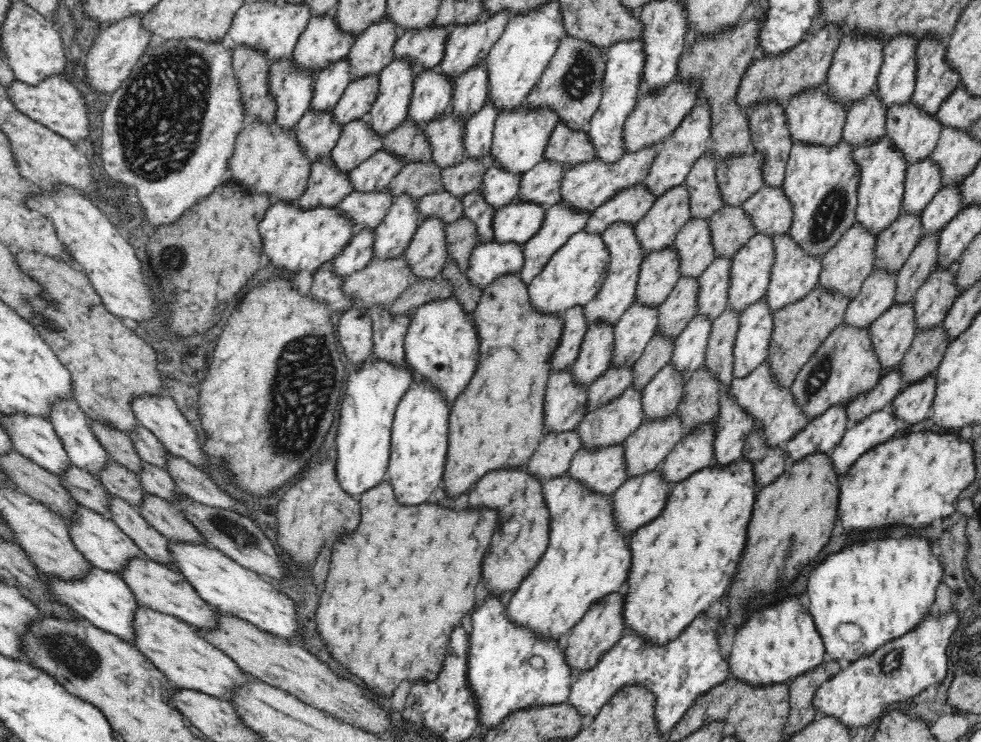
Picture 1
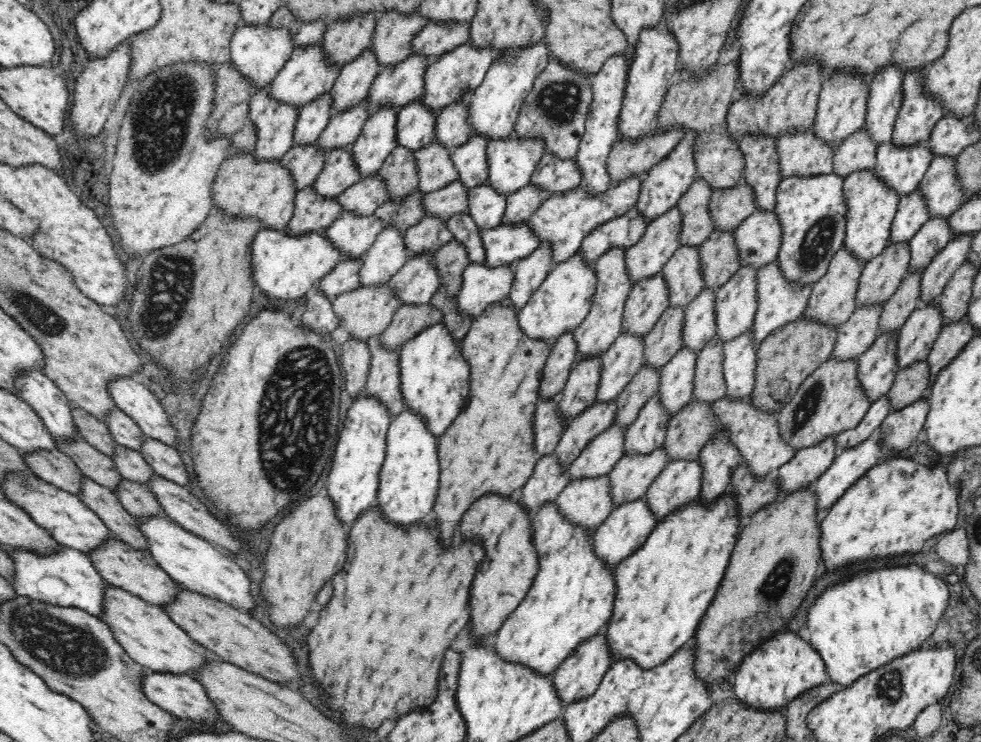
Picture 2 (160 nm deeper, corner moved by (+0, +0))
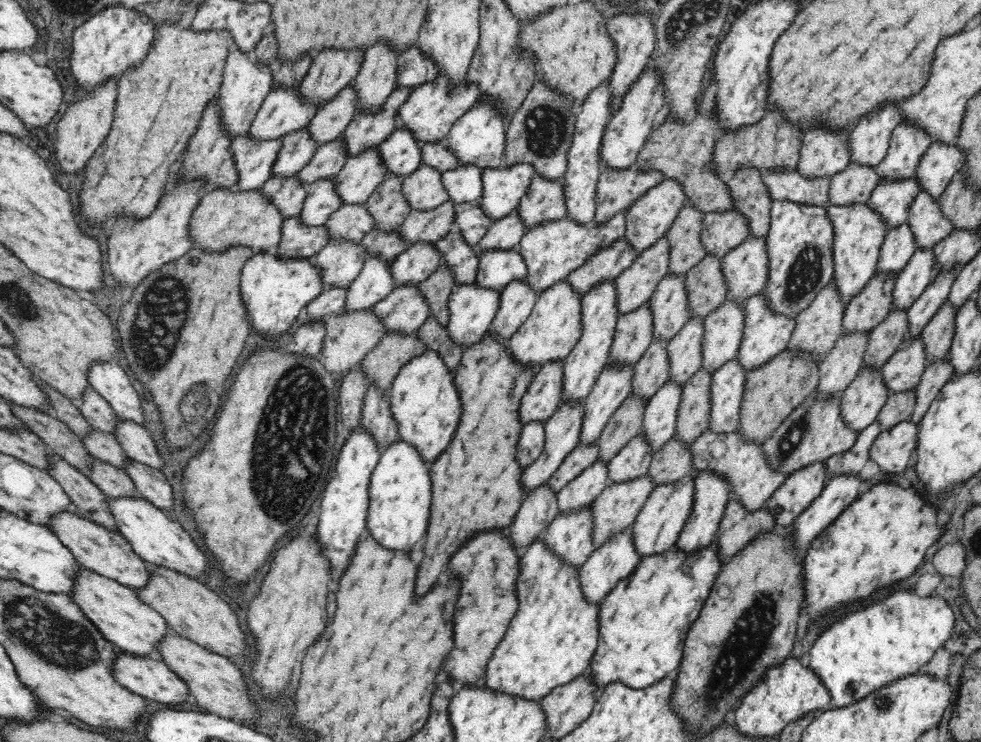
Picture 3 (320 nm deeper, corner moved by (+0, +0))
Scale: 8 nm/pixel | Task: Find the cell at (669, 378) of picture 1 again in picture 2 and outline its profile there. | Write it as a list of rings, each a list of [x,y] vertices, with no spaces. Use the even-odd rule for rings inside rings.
[[[654,395],[638,413],[638,418],[625,430],[622,444],[624,455],[649,455],[662,447],[669,420]]]

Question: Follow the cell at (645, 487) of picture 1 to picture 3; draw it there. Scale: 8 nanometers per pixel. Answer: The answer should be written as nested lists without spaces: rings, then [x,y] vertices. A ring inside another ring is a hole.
[[[631,529],[622,531],[622,534],[614,540],[610,540],[608,544],[604,544],[602,548],[592,552],[588,560],[581,566],[579,572],[579,582],[582,591],[582,597],[588,605],[598,605],[609,595],[610,591],[618,588],[618,584],[622,580],[626,580],[630,574],[634,573],[637,564],[640,562],[640,557],[636,553]]]

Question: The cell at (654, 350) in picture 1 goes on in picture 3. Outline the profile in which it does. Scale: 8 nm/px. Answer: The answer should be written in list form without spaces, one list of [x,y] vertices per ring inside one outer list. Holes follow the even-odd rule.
[[[628,397],[610,417],[597,443],[597,460],[608,466],[622,448],[641,432],[645,405],[638,397]]]

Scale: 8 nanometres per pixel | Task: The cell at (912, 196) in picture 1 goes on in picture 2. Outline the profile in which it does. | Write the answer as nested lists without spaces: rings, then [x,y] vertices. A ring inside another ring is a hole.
[[[916,189],[900,199],[898,210],[891,224],[889,243],[908,243],[928,220],[928,209],[922,193]]]

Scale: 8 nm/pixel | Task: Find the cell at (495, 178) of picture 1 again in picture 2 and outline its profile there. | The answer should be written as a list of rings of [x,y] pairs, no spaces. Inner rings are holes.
[[[482,185],[468,190],[468,215],[480,232],[496,228],[502,222],[507,198],[490,187]]]

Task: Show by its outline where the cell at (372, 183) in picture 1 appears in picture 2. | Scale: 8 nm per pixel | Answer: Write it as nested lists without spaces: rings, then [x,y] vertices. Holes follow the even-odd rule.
[[[380,176],[374,178],[366,178],[354,186],[346,189],[342,194],[335,198],[342,205],[342,212],[352,213],[354,217],[369,217],[375,214],[375,210],[382,206],[386,201],[386,188]]]

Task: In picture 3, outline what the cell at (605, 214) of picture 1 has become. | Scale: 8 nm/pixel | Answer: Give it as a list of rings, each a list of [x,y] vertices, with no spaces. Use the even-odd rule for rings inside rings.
[[[622,237],[607,249],[592,255],[577,271],[571,272],[566,280],[576,297],[582,300],[592,289],[606,281],[615,282],[634,262],[636,251]]]

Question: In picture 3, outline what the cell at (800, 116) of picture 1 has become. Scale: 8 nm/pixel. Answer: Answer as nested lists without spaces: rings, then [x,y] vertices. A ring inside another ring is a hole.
[[[794,169],[778,174],[763,174],[762,183],[768,189],[770,202],[790,201],[798,205],[812,205],[822,208],[828,206],[829,180],[805,180]]]

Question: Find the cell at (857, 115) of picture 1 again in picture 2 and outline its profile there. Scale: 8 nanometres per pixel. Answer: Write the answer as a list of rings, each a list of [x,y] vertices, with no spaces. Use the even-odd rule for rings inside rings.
[[[862,128],[849,136],[838,148],[833,158],[833,174],[846,180],[856,172],[875,172],[877,148],[868,131]]]

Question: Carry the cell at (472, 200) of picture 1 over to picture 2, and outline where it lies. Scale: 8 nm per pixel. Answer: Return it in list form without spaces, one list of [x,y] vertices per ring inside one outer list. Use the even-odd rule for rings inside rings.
[[[467,211],[455,214],[454,217],[448,219],[446,227],[452,234],[452,239],[466,249],[469,263],[472,263],[472,265],[484,264],[485,252],[480,240],[482,232],[478,230]]]

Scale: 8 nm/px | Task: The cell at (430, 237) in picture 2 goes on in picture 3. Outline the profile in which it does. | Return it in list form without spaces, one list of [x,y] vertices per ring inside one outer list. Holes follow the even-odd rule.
[[[414,243],[390,264],[394,288],[418,286],[440,266],[442,255],[438,253],[435,244]]]

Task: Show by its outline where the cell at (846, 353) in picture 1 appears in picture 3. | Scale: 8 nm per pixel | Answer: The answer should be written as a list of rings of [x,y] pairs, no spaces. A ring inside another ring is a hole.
[[[816,392],[794,409],[776,432],[763,444],[762,453],[772,471],[782,473],[787,479],[792,473],[814,463],[826,463],[834,455],[849,451],[856,442],[856,433],[844,425],[840,401],[818,401]]]

